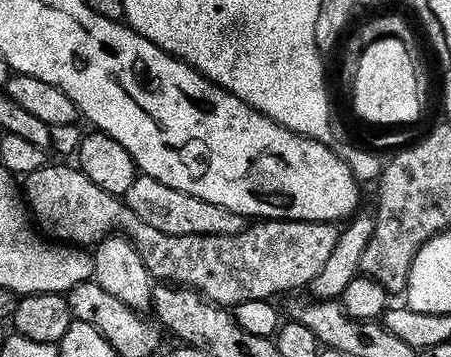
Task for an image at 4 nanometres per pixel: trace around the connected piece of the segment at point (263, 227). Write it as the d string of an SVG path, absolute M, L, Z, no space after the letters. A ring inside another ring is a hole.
M46 165L43 169L24 176L23 198L32 222L50 240L62 245L93 249L110 235L120 233L135 245L139 257L143 257L143 265L147 265L154 280L165 285L189 287L199 292L203 298L226 309L235 309L247 301L273 301L276 300L276 295L289 295L292 291L303 290L304 287L305 290L312 288L315 277L319 277L319 273L327 269L327 261L331 261L331 253L335 253L335 245L339 245L341 240L341 231L334 224L301 223L298 219L257 221L246 226L243 233L219 237L175 237L159 233L159 229L151 229L147 221L139 221L139 217L135 217L135 213L131 213L129 206L118 196L99 189L99 185L95 185L95 181L88 179L76 166Z

